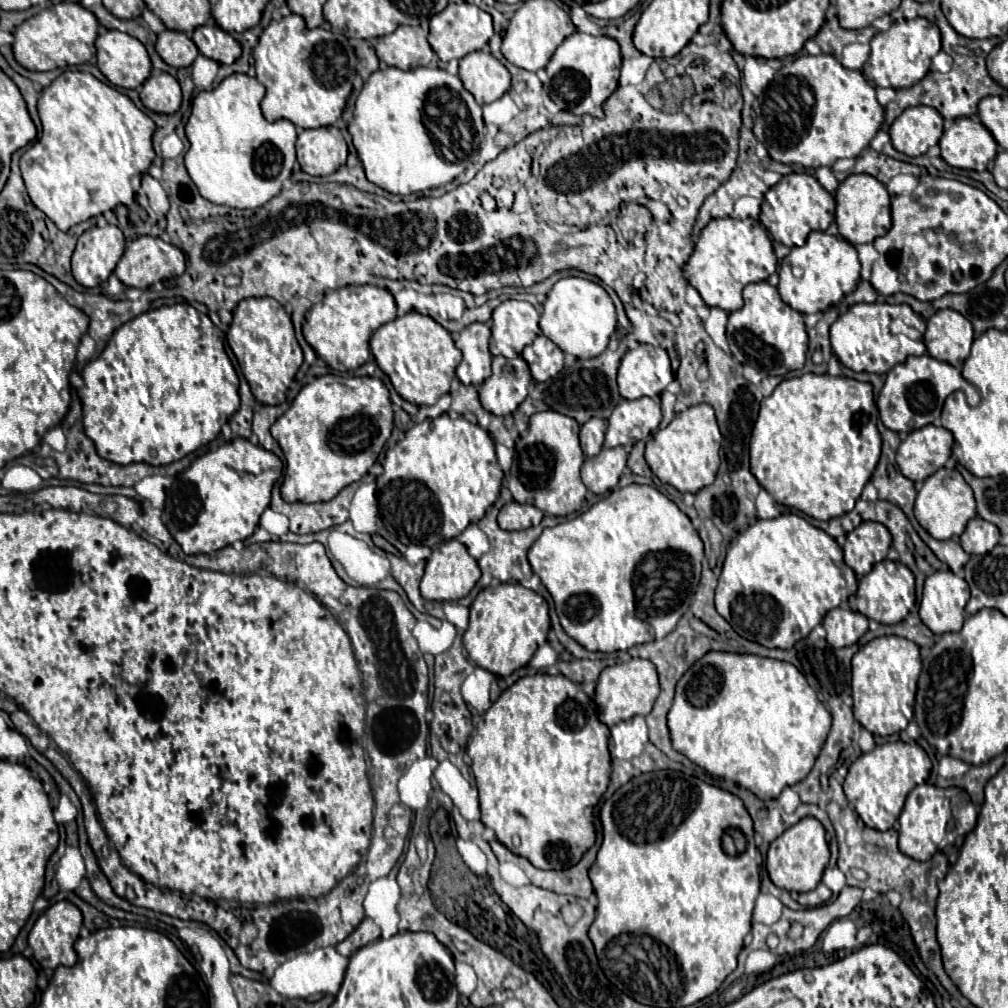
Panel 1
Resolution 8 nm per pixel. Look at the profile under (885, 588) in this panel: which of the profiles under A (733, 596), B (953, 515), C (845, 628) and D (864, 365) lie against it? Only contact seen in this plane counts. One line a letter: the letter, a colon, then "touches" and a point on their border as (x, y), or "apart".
A: touches (855, 591)
B: apart
C: touches (857, 611)
D: apart

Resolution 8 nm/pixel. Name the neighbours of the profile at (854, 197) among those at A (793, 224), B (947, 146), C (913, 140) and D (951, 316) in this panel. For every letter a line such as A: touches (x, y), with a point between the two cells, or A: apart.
A: touches (835, 207)
B: apart
C: apart
D: apart

